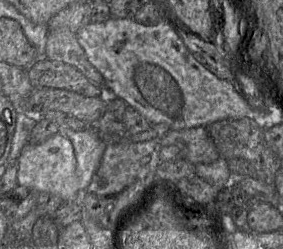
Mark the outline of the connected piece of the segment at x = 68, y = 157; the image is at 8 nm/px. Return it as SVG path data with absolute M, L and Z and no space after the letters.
M60 131L40 144L28 143L22 149L17 160L18 185L31 189L31 192L48 192L62 199L63 202L79 202L83 191L79 189L76 176L76 159L71 141Z

